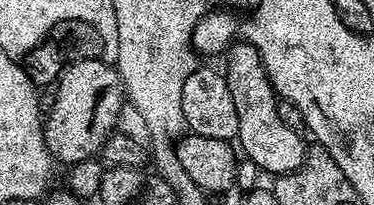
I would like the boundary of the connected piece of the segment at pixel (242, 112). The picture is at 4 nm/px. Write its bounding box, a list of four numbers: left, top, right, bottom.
[224,43,307,175]

